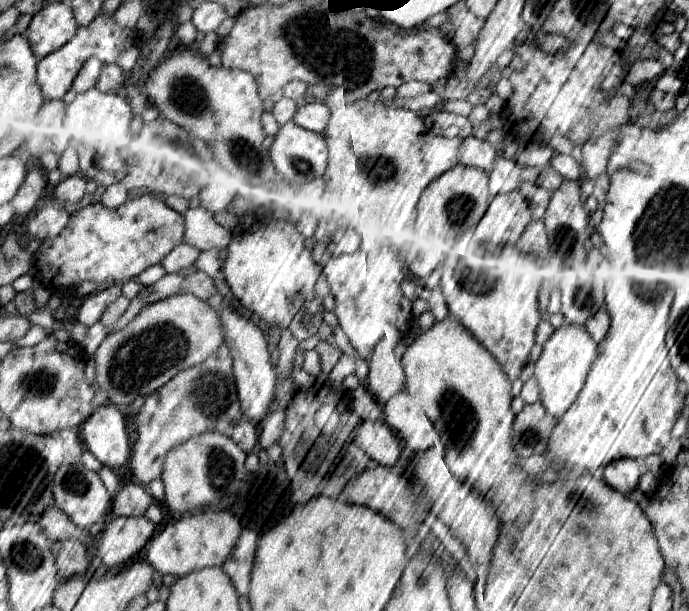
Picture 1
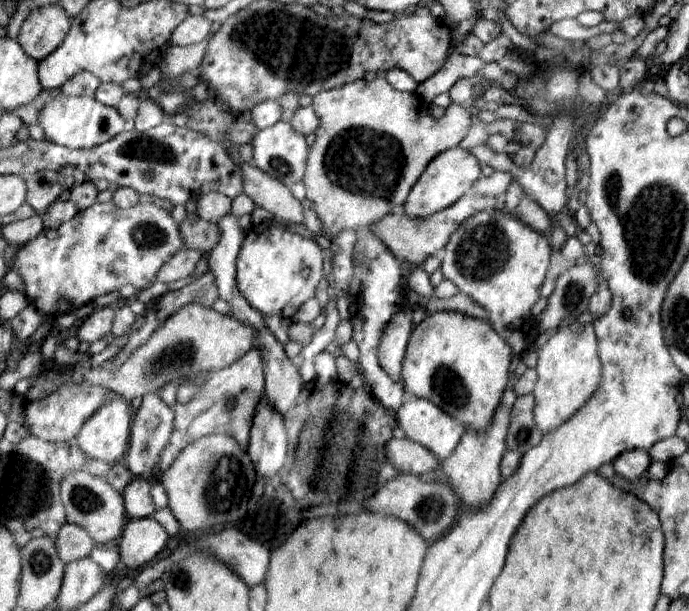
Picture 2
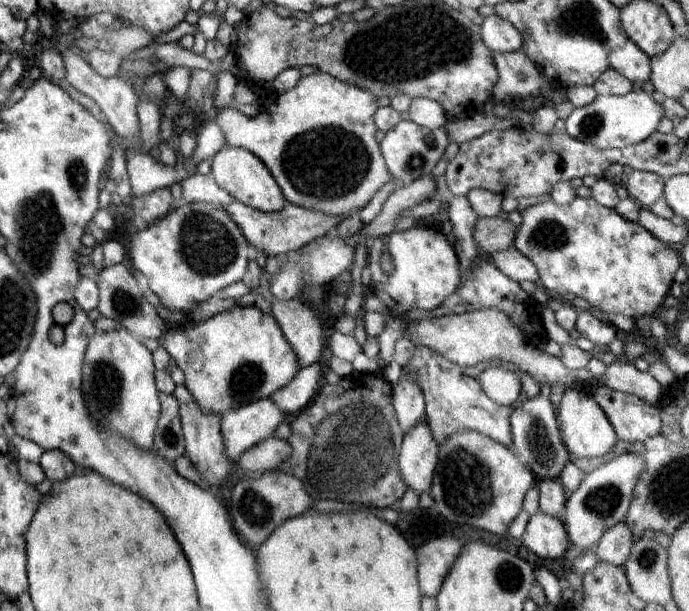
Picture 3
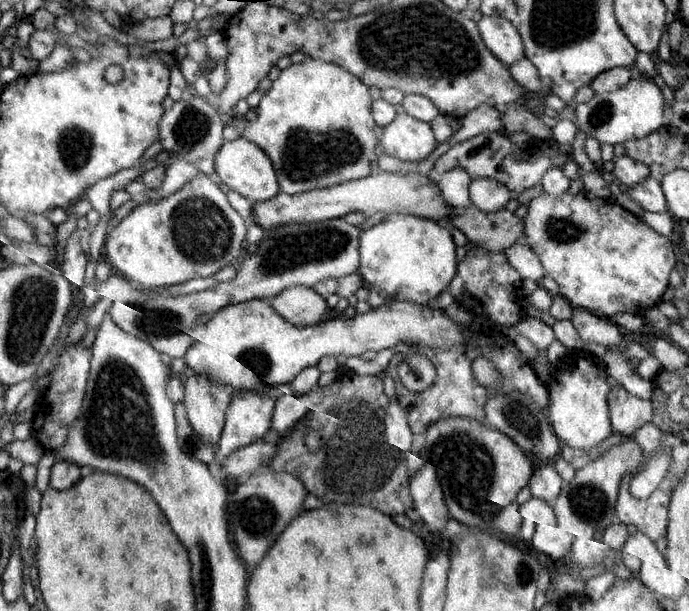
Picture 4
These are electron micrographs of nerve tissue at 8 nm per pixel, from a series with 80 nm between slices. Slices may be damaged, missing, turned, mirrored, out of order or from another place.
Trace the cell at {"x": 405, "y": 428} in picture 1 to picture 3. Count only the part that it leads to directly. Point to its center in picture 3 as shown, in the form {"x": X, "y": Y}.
{"x": 243, "y": 428}

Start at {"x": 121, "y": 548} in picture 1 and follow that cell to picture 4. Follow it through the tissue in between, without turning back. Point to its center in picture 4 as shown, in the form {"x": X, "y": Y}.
{"x": 554, "y": 536}

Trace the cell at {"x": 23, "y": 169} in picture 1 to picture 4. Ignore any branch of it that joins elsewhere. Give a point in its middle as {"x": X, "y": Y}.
{"x": 688, "y": 197}

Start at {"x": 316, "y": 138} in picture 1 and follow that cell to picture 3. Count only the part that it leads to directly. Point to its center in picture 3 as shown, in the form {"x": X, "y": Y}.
{"x": 410, "y": 152}

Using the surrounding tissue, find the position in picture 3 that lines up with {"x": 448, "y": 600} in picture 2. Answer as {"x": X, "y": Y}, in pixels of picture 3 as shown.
{"x": 240, "y": 600}

